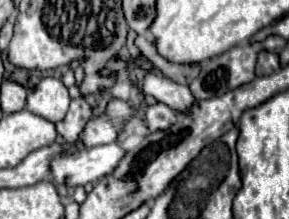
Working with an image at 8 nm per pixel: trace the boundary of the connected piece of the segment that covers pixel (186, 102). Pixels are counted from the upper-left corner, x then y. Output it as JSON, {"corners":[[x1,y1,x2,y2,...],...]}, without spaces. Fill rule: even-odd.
{"corners":[[152,74,144,78,144,94,154,96,158,102,164,102,166,106,178,110,180,114,190,112,190,108,196,104,196,98,192,96,188,86,182,86,168,78,158,78]]}

